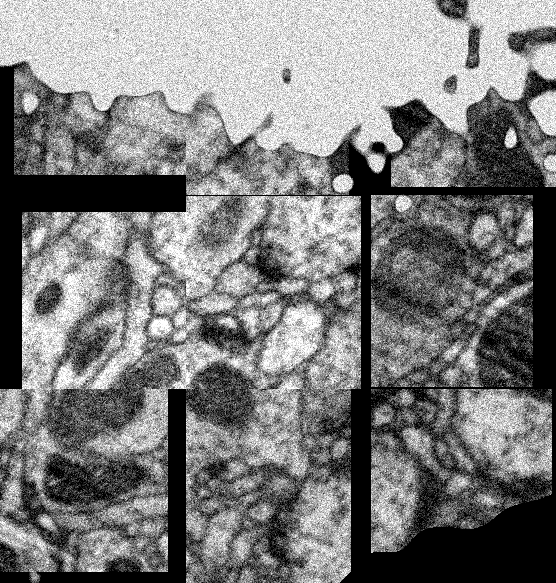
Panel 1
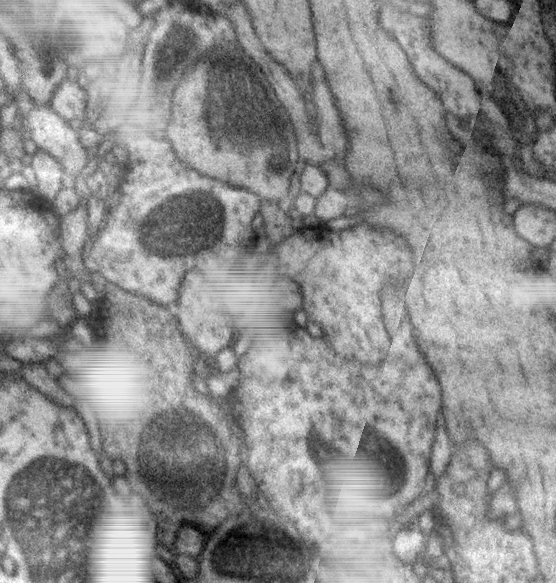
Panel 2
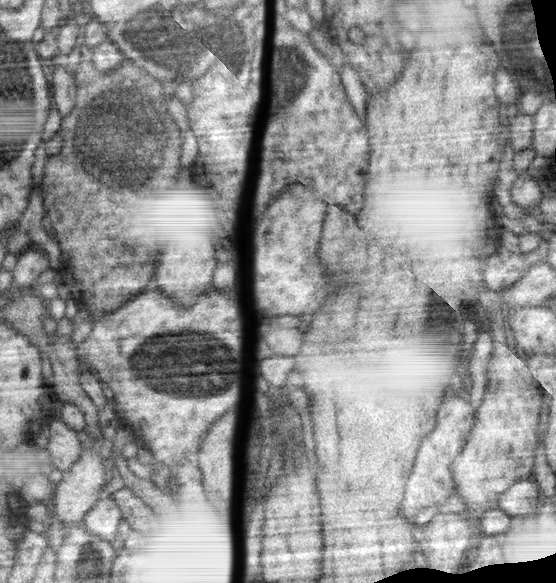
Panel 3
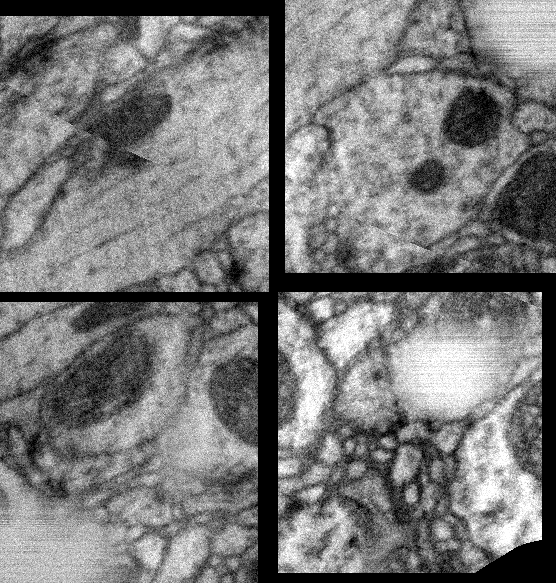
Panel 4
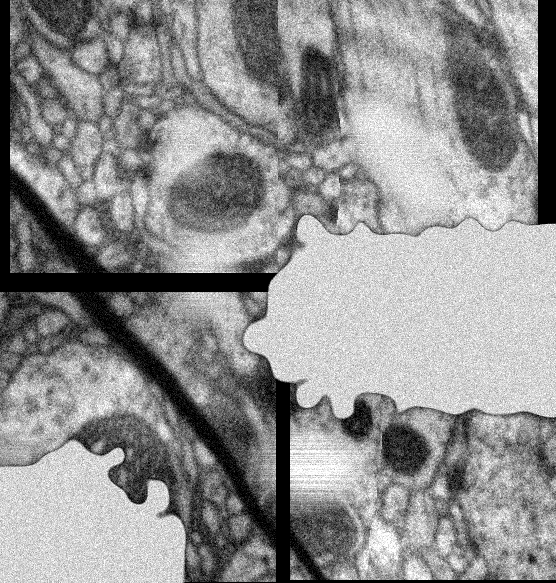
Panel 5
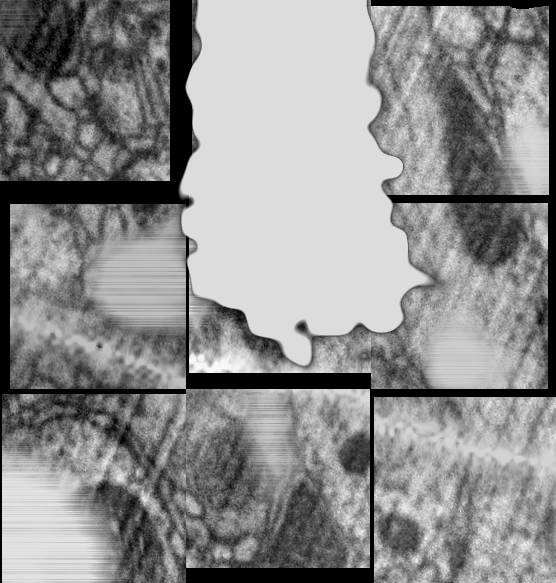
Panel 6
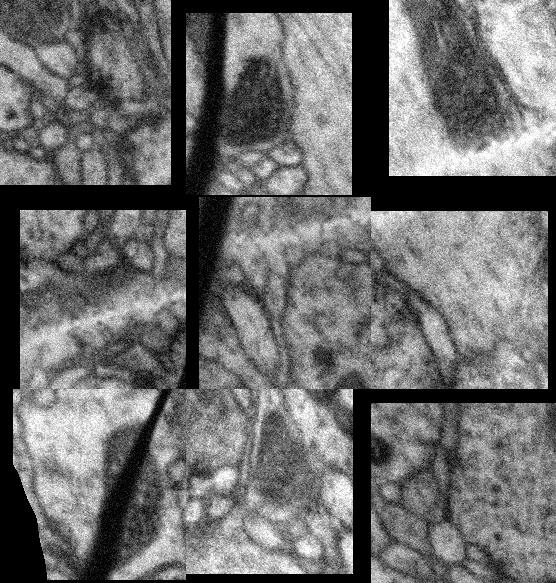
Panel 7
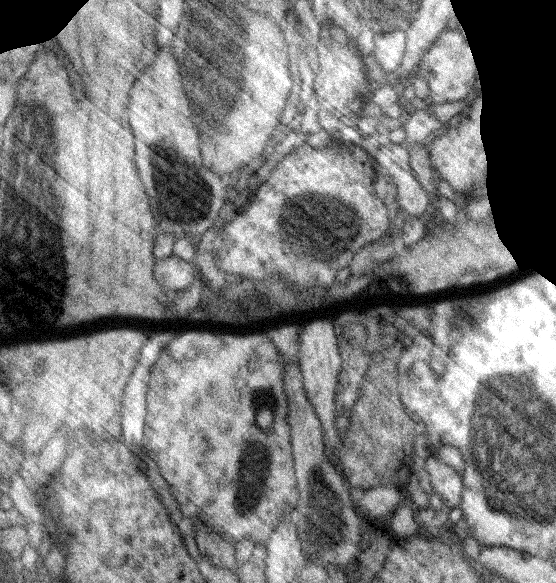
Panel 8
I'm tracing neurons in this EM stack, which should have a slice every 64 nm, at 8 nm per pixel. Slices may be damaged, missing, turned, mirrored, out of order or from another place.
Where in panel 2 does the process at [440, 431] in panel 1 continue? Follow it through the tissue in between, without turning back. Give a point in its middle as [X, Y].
[36, 375]

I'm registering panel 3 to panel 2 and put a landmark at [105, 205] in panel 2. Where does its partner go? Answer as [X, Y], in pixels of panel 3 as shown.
[110, 403]

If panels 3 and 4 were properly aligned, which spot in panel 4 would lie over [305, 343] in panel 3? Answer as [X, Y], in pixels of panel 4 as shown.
[192, 252]

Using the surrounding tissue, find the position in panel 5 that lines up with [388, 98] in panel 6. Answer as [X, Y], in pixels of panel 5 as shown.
[382, 8]

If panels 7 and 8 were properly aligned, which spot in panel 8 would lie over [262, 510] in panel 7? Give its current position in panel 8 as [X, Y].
[362, 549]

